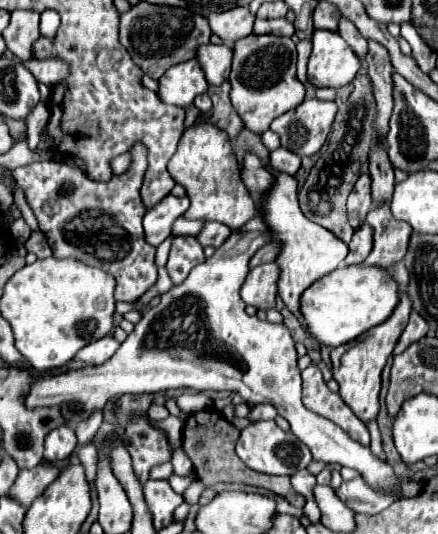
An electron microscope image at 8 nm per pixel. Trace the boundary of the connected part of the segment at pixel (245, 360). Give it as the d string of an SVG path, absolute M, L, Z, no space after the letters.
M246 153L240 167L240 177L254 199L256 215L240 231L232 231L212 257L190 271L184 283L164 293L156 307L146 309L142 321L106 363L70 369L46 379L38 377L30 385L24 403L30 409L60 407L66 423L76 427L92 413L102 411L112 397L124 393L160 393L178 387L196 391L236 391L248 405L274 405L278 415L290 423L292 433L312 451L314 459L352 467L368 485L394 489L396 475L388 463L378 461L368 447L352 441L338 425L302 405L302 379L290 331L282 323L272 325L258 317L250 317L244 311L238 291L250 271L248 263L262 245L272 241L272 233L264 221L262 203L276 177L254 153Z

